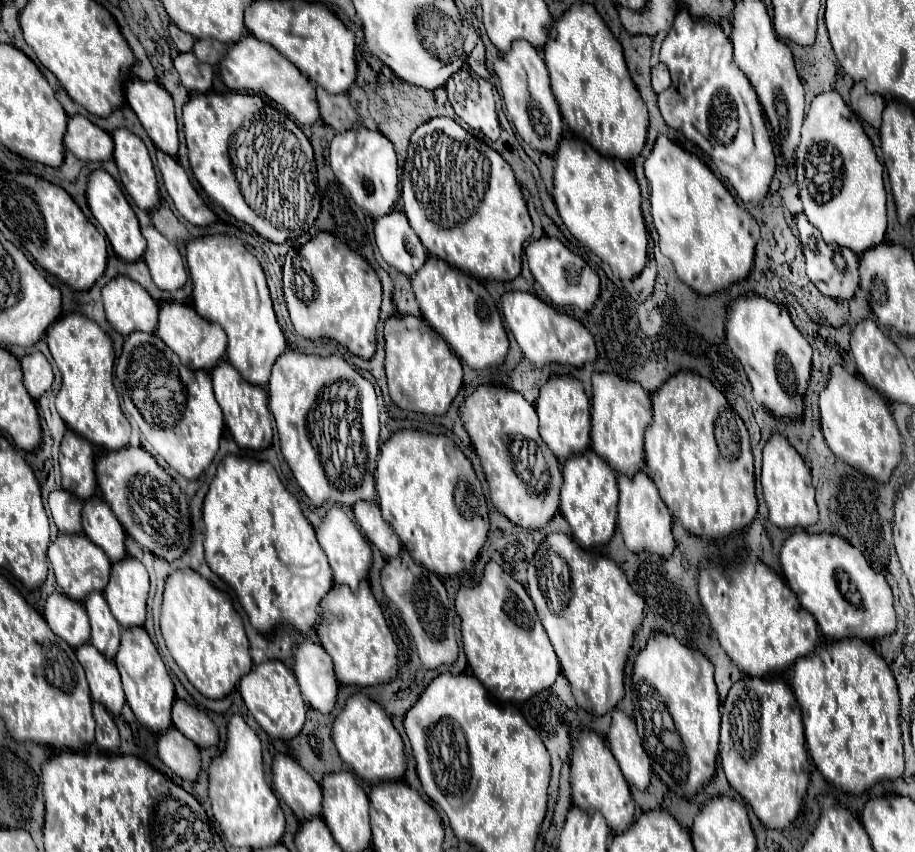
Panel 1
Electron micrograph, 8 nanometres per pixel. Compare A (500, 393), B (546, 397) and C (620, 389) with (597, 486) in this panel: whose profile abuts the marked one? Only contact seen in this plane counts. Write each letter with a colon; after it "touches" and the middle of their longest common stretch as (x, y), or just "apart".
A: touches (561, 486)
B: touches (575, 455)
C: touches (603, 460)

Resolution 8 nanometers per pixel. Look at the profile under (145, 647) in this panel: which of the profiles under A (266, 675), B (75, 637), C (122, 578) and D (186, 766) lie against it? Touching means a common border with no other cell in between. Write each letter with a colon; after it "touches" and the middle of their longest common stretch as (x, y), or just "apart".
A: apart
B: apart
C: touches (133, 627)
D: touches (165, 731)

